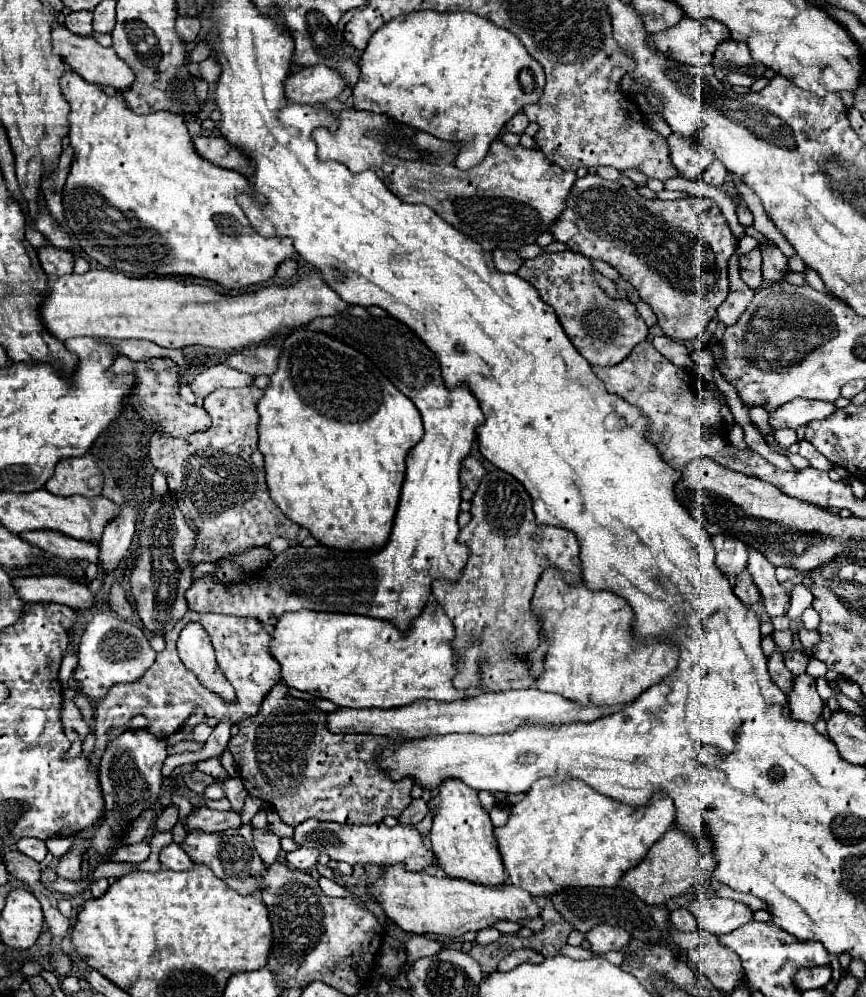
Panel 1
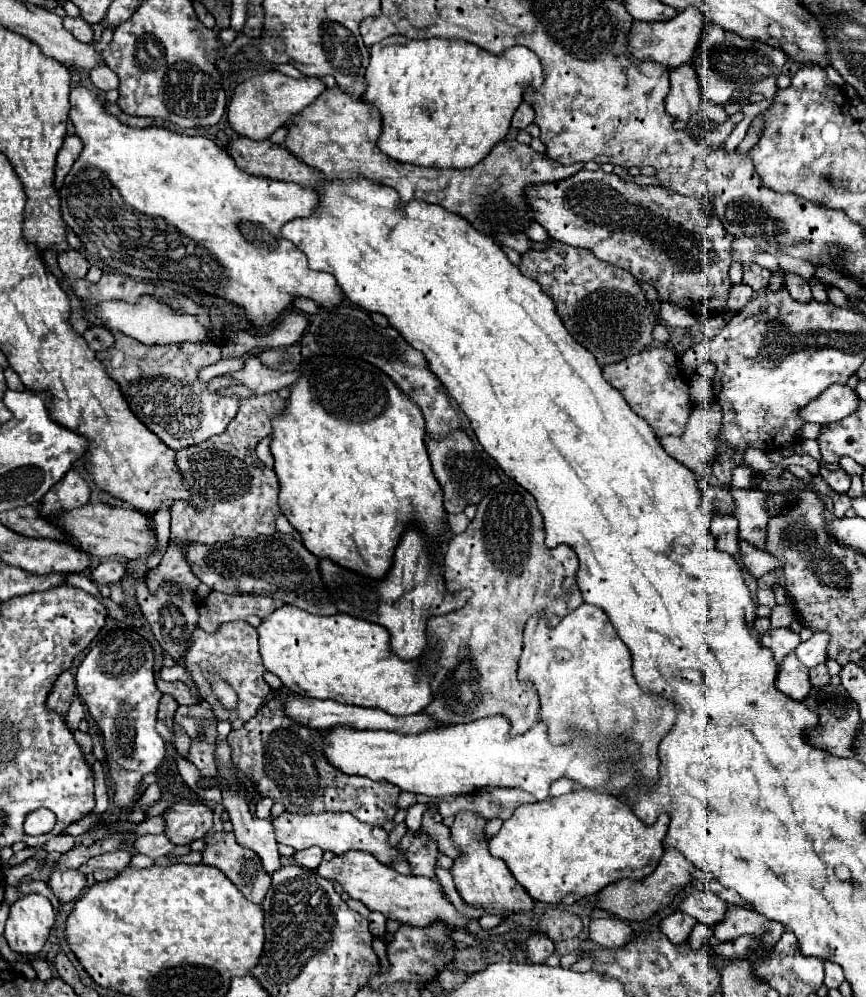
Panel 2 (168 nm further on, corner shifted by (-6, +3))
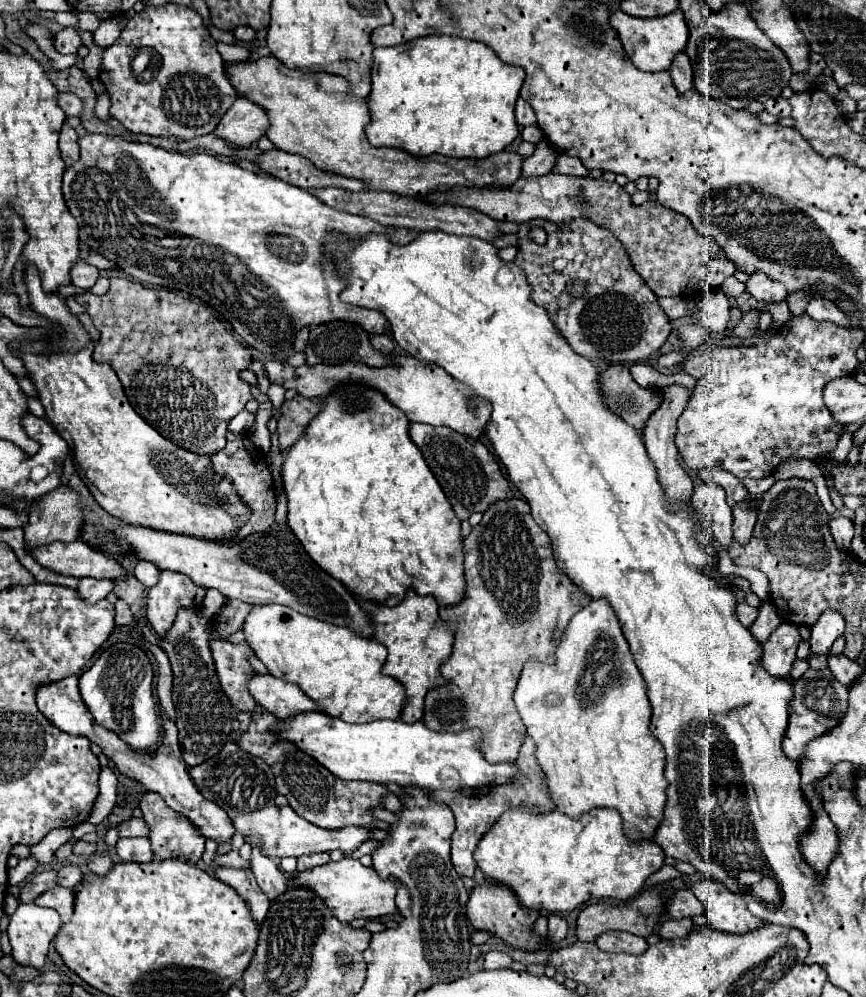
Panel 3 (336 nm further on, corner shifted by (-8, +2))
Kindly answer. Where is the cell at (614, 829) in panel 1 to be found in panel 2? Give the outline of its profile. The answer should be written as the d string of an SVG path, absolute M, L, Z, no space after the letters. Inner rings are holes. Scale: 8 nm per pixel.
M577 788L563 796L549 796L541 802L519 806L501 830L489 840L489 852L507 862L511 874L529 892L533 900L547 904L573 904L585 896L601 892L605 886L623 878L643 878L655 870L663 856L663 840L667 834L669 816L661 814L655 824L647 826L635 818L631 806L613 794Z

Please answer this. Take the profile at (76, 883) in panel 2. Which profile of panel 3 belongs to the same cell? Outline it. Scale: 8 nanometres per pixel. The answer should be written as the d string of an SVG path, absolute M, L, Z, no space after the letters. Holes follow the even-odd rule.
M53 887L51 891L45 891L35 899L39 907L49 907L55 909L61 915L61 921L67 923L73 917L73 901L75 901L75 891L65 889L65 887Z

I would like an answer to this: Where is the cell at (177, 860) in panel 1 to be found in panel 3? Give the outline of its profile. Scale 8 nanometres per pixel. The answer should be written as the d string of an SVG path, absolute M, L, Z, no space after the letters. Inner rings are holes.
M119 839L115 851L121 857L121 861L135 861L135 863L153 861L149 839Z

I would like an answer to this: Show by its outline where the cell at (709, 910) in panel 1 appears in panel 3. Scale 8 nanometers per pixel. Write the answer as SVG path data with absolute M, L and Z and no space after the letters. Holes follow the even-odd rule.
M681 889L681 891L675 891L675 895L667 903L667 913L673 919L703 915L705 913L705 905L701 901L697 901L697 897L689 889Z

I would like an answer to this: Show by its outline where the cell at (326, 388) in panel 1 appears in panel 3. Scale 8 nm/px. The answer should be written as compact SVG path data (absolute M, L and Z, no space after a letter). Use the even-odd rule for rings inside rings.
M357 383L339 387L323 401L323 411L285 455L281 471L289 497L287 525L307 555L365 601L391 603L395 607L407 591L415 591L417 595L433 595L441 607L459 603L465 597L461 521L453 515L451 503L421 451L409 439L409 419L405 413L397 411L379 391Z

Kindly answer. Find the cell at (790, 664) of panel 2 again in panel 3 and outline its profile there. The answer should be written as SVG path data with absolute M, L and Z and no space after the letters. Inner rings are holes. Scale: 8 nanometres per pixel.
M783 621L783 625L779 625L777 631L773 631L765 643L761 643L761 663L765 671L781 679L789 677L799 641L801 637L797 633L797 627Z

